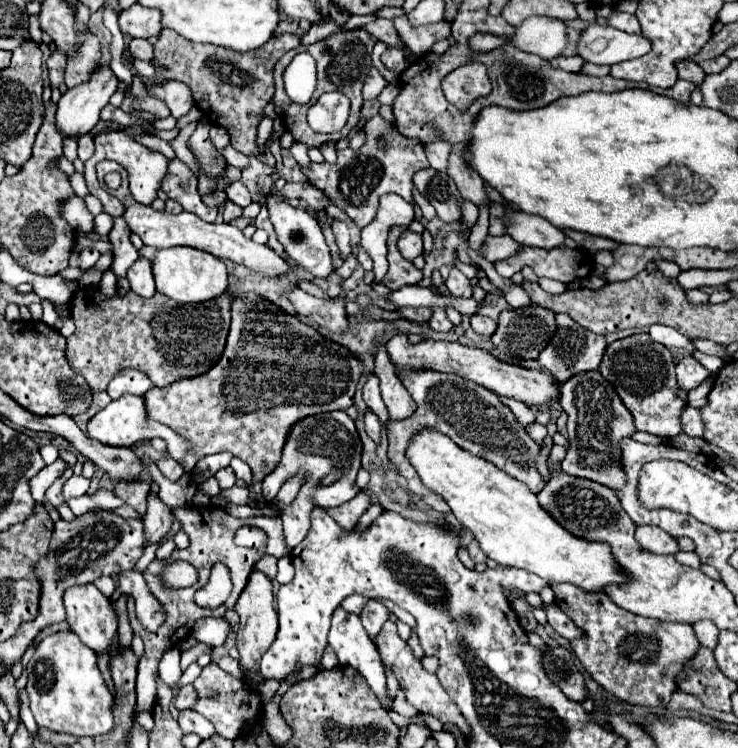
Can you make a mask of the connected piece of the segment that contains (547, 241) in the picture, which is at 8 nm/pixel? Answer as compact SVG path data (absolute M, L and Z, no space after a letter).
M512 212L504 216L504 224L506 224L508 234L522 246L556 248L556 246L562 246L566 240L566 234L562 230L554 228L548 220L540 216Z

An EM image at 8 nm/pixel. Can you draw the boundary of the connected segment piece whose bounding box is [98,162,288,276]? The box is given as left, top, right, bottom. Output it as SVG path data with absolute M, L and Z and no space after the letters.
M100 162L98 164L98 180L104 184L104 174L106 172L118 172L122 176L122 186L118 190L110 190L106 188L106 192L110 192L112 196L116 196L122 204L124 204L124 220L128 222L130 230L136 232L144 244L148 246L156 246L156 248L174 248L174 246L190 246L190 248L198 248L204 250L208 254L214 254L218 258L228 258L232 262L244 264L250 270L254 270L256 274L264 274L264 276L280 276L288 272L288 264L274 252L270 250L266 244L256 244L250 238L246 238L238 228L228 226L228 224L208 224L202 222L198 216L194 216L192 212L180 212L180 214L166 214L166 212L158 212L150 206L144 206L140 202L136 202L128 190L126 184L126 170L122 166L118 166L116 162Z

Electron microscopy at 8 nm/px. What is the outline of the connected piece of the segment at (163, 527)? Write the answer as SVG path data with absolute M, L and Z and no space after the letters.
M148 492L148 510L142 518L148 542L158 542L162 536L168 534L174 516L170 516L170 508L152 492Z

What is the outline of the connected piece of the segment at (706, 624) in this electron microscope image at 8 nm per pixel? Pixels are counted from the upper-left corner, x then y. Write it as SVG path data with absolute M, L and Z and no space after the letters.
M698 620L692 628L694 628L694 632L698 636L698 642L702 646L714 648L714 644L718 642L718 628L710 620Z

